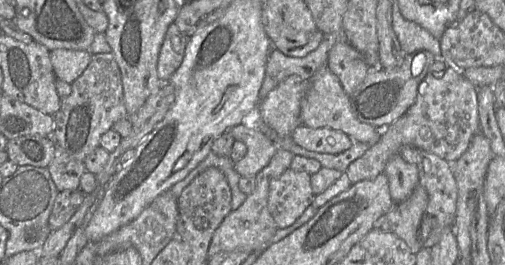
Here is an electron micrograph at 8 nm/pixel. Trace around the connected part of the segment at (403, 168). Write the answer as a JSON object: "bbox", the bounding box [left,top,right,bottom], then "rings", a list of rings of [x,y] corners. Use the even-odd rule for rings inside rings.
{"bbox":[384,154,419,203],"rings":[[[400,154],[394,155],[384,171],[394,203],[405,201],[419,185],[418,166],[406,162]]]}

